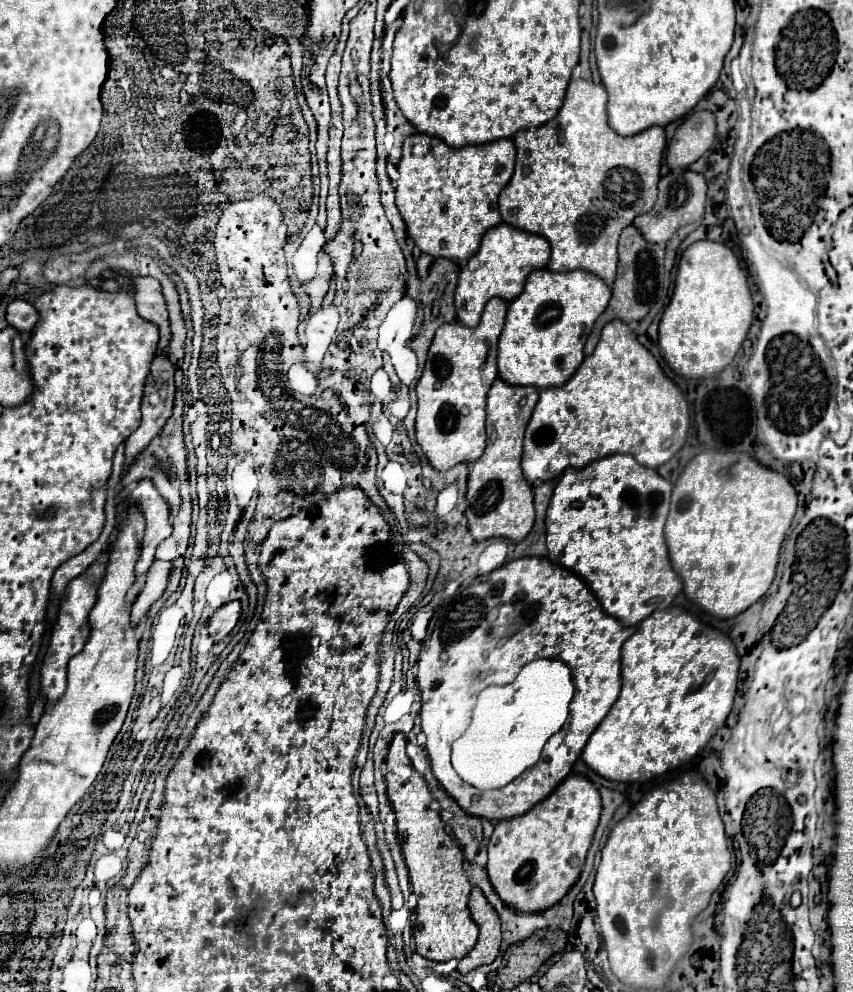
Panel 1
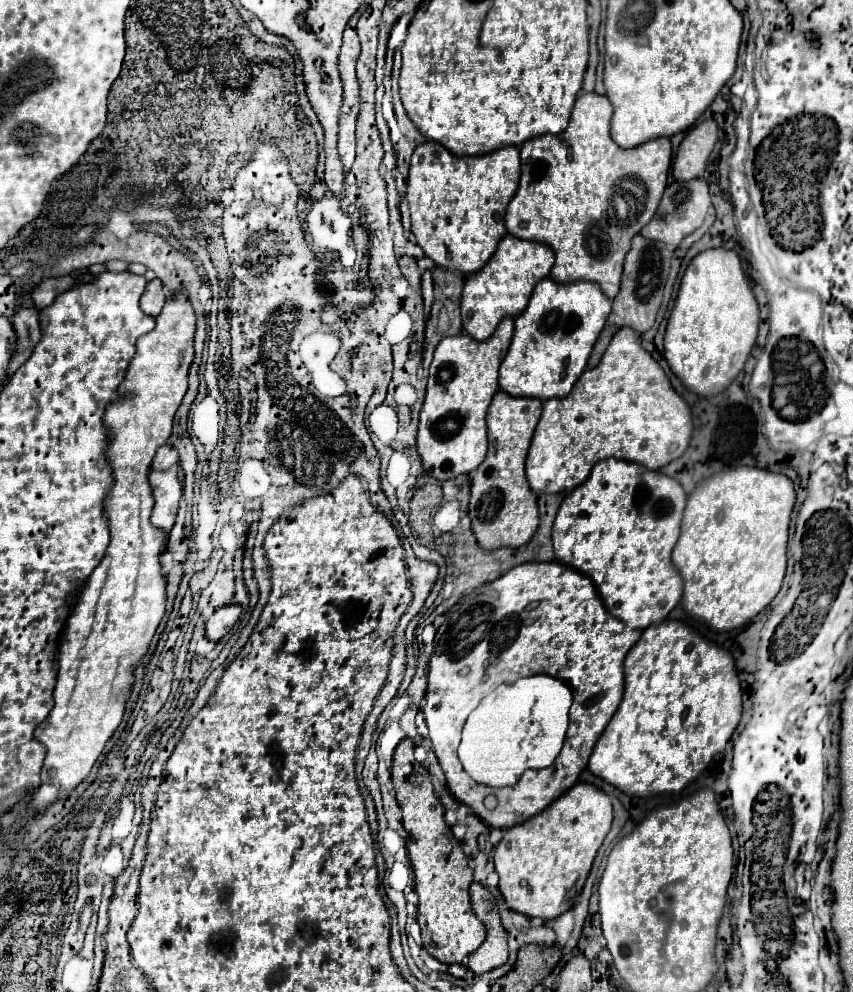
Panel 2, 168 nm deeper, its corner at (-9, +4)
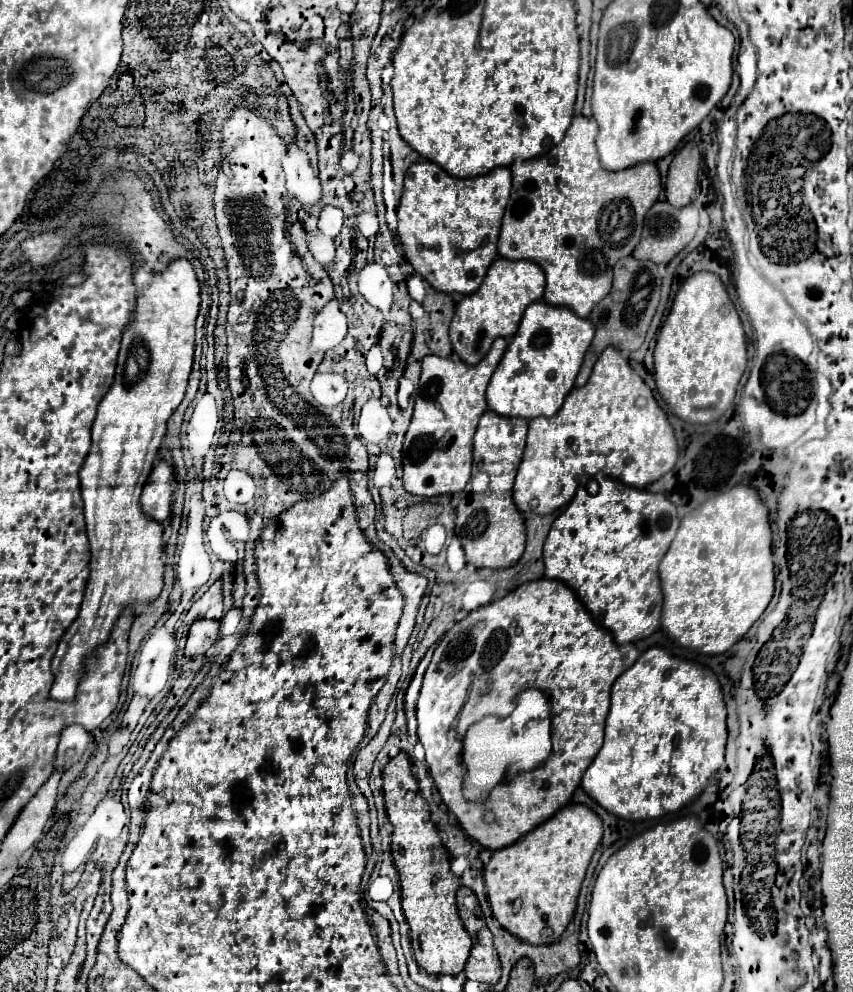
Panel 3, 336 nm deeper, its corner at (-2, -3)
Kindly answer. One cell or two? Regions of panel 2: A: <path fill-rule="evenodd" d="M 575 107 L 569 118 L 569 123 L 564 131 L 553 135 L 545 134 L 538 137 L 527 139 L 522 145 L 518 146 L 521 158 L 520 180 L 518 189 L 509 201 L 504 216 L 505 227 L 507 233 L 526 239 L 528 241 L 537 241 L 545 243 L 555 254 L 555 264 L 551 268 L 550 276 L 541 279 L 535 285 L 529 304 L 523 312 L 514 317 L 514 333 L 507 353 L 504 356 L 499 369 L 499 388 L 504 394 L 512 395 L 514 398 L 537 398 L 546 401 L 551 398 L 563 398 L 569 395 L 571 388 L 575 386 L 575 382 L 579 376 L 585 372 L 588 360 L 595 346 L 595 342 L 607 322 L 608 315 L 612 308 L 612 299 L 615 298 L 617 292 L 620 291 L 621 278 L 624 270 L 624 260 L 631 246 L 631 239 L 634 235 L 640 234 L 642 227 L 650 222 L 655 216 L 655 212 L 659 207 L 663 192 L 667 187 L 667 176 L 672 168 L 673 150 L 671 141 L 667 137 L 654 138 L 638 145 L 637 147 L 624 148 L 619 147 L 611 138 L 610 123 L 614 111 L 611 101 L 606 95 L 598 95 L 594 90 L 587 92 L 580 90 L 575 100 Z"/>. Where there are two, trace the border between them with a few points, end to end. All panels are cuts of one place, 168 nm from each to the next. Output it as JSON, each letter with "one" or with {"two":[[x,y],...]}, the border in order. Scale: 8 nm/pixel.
{"A":{"two":[[550,276],[559,282],[570,282],[580,279],[593,280],[611,300]]}}

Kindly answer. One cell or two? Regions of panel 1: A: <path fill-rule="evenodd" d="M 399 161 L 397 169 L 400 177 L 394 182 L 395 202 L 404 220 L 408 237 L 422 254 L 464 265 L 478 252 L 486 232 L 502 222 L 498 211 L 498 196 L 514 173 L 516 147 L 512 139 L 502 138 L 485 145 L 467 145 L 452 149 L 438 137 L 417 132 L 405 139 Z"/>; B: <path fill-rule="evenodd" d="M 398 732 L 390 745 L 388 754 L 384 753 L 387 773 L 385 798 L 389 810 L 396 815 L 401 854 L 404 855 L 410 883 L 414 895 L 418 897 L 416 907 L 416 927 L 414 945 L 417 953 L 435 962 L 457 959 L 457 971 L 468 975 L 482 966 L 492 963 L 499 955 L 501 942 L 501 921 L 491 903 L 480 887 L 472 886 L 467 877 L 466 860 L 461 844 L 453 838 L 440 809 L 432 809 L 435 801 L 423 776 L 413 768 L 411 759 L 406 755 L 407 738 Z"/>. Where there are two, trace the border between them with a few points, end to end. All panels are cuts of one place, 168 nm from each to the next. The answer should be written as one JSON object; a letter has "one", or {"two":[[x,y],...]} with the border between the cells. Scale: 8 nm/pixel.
{"A":"one","B":{"two":[[473,886],[467,898],[467,909],[478,929],[478,936],[473,947],[460,961]]}}

